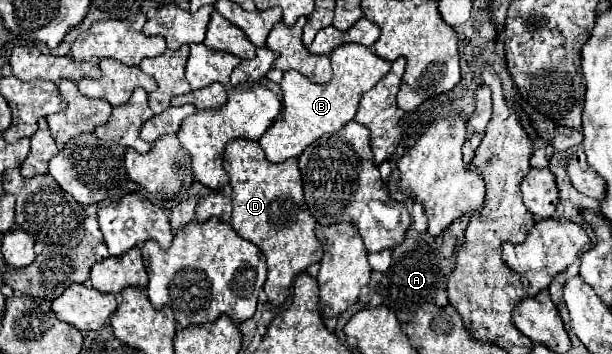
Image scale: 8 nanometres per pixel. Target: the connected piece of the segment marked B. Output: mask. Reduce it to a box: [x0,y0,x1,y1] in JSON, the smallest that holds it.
[259,44,391,164]

